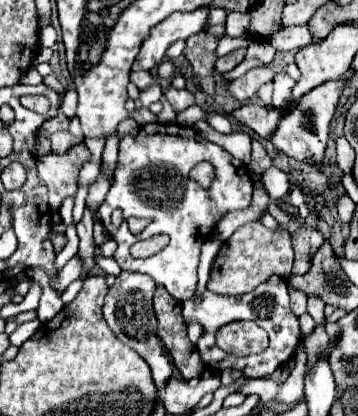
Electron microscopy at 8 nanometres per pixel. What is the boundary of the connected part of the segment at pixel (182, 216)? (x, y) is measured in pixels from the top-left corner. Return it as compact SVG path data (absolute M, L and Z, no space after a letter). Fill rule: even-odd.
M151 123L143 125L137 137L125 135L121 139L113 183L105 201L99 207L99 213L101 223L119 245L113 255L119 267L127 271L145 273L153 277L157 285L163 285L177 301L187 301L193 297L197 287L201 245L215 233L219 221L229 211L249 207L251 193L253 181L247 165L237 163L229 151L207 141L191 127ZM201 161L209 161L215 167L215 179L209 189L203 189L195 181L189 181L189 171ZM113 209L123 209L125 221L119 227L111 223ZM129 217L145 219L147 227L141 233L133 235L127 225ZM155 233L167 233L171 239L169 245L153 257L135 259L129 251L131 245Z

